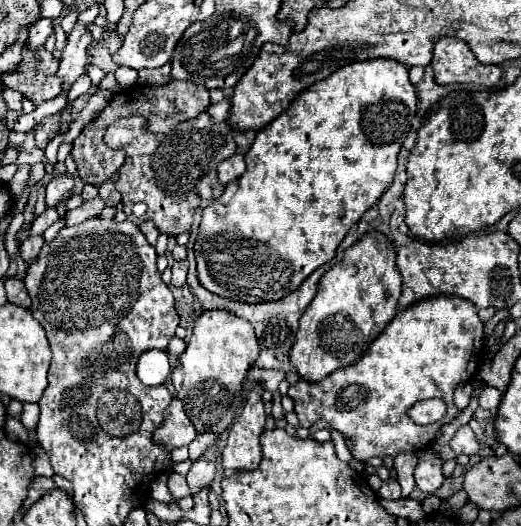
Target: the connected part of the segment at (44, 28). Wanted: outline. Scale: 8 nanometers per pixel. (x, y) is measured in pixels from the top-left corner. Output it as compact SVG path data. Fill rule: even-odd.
M42 18L42 20L34 22L34 24L30 26L30 34L28 34L26 46L28 46L28 48L38 48L38 46L42 46L52 32L54 32L54 30L52 30L52 20Z

